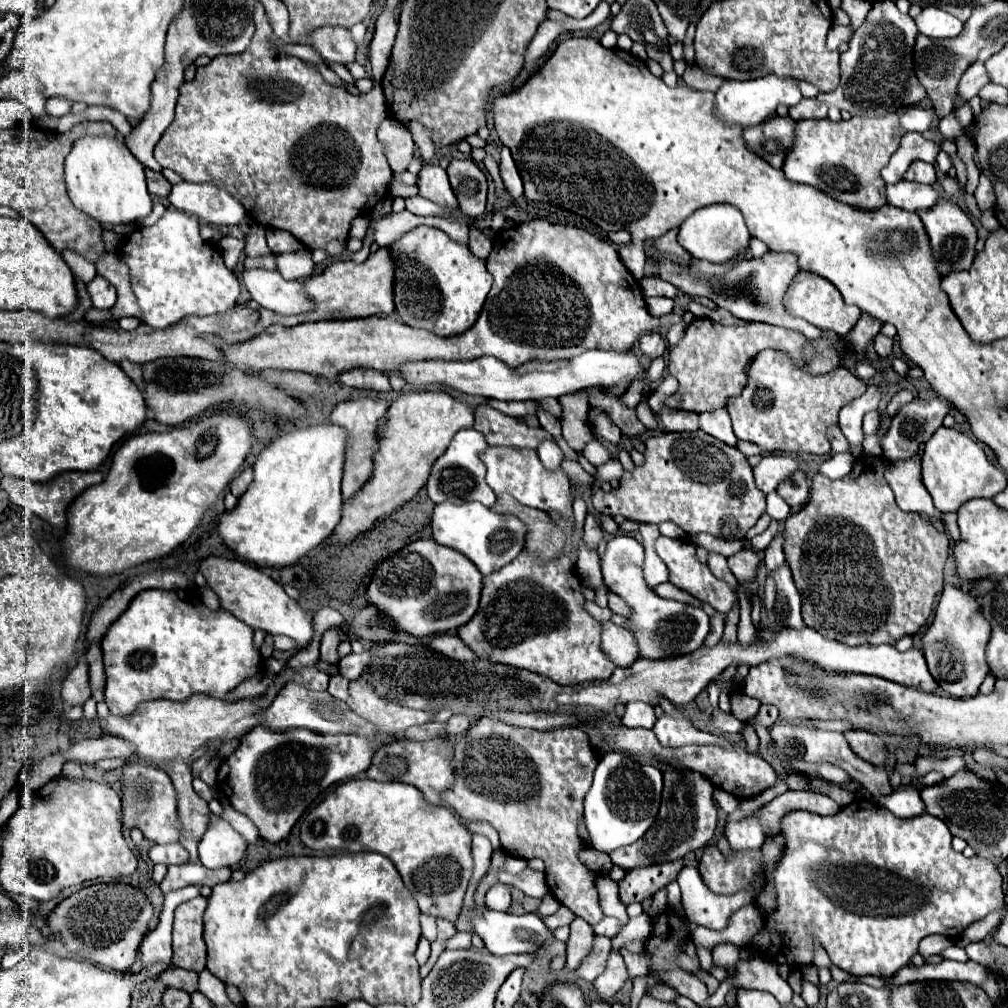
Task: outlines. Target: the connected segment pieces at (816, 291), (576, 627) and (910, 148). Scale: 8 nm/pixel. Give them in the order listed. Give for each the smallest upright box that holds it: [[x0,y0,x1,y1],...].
[[785,272,861,336],[457,512,617,686],[881,132,939,184]]

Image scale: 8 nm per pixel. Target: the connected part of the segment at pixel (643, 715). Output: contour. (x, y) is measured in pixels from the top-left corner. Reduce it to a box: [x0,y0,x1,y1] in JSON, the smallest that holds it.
[621,702,657,728]

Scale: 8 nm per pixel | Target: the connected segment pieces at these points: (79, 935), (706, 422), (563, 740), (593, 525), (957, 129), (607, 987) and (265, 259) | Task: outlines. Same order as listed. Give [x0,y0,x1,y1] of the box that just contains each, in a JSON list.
[[47,882,153,972],[699,410,735,446],[443,718,605,924],[583,514,603,548],[939,112,965,140],[593,950,629,1002],[244,254,277,270]]

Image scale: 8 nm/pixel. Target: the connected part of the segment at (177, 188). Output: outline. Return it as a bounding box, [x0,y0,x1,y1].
[169,182,251,226]

